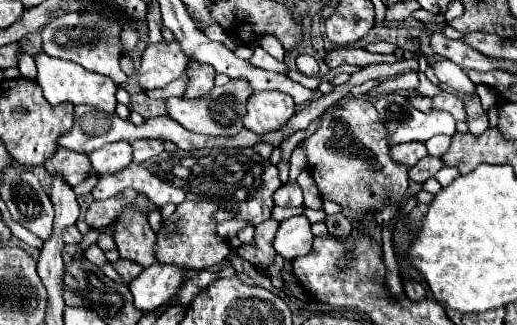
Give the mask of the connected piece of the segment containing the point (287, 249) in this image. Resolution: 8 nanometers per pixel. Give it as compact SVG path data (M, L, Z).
M298 215L280 223L272 247L284 261L292 261L294 257L310 253L312 239L314 235L310 231L310 221L304 215Z

